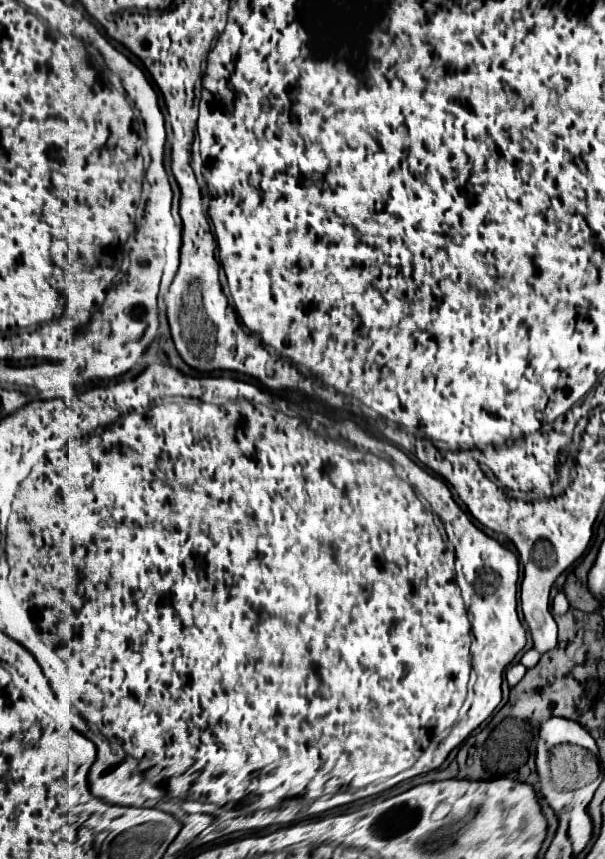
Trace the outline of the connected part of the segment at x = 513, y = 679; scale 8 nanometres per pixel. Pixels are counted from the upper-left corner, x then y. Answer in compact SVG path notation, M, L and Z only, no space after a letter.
M514 664L514 666L510 666L510 668L508 668L508 672L506 672L508 686L510 686L510 688L512 688L512 686L516 686L516 684L524 678L524 672L526 672L526 668L524 668L522 664Z

